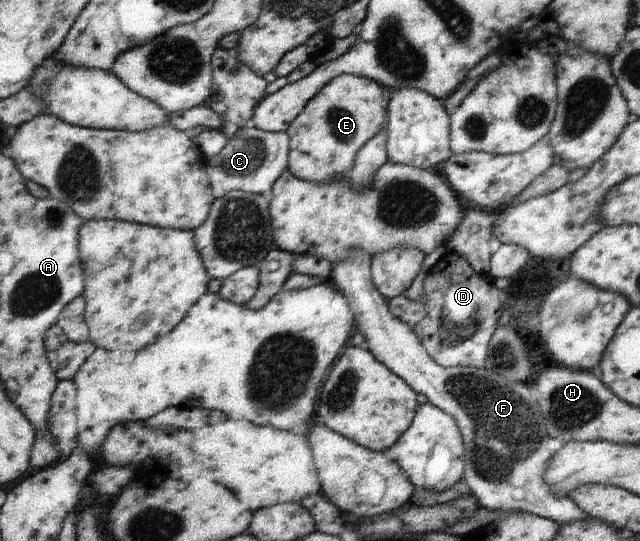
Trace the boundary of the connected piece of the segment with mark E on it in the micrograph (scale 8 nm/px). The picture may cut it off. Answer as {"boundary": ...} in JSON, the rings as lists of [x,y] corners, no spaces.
{"boundary":[[[356,75],[338,76],[313,96],[290,124],[287,169],[292,176],[316,184],[346,181],[360,148],[385,130],[387,108],[385,89],[378,82]]]}

